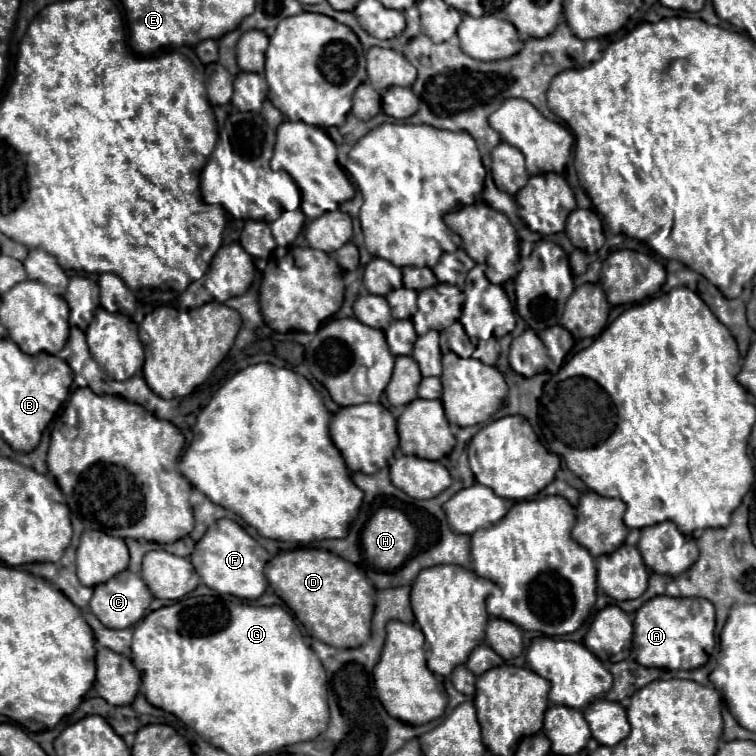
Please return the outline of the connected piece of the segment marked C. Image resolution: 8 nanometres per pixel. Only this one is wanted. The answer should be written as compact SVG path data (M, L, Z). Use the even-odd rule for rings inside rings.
M123 571L95 587L89 607L105 627L127 629L145 617L151 601L145 581L137 573Z

